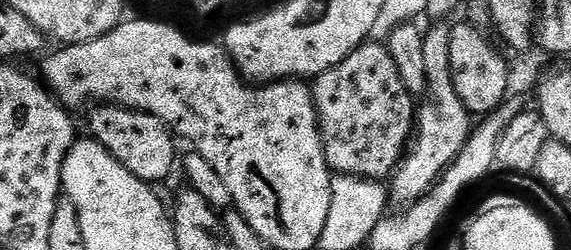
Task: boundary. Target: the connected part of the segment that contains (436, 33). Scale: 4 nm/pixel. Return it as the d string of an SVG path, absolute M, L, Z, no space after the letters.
M444 21L437 22L424 31L422 50L428 86L424 102L428 103L419 104L414 134L406 148L406 154L390 176L390 199L400 209L411 207L437 183L444 170L456 160L458 153L462 153L474 130L474 116L466 109L462 97L458 97L454 89L454 77L450 69L451 32L451 26Z

